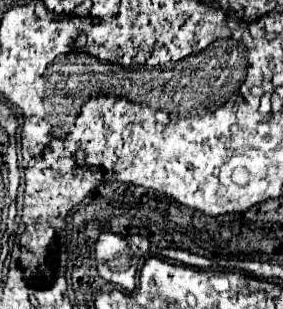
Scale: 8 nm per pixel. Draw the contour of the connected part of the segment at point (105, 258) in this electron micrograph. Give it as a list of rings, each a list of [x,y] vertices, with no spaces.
[[[100,233],[96,241],[96,263],[98,273],[108,283],[124,291],[134,291],[138,261],[150,251],[150,241],[138,235],[114,235]]]

